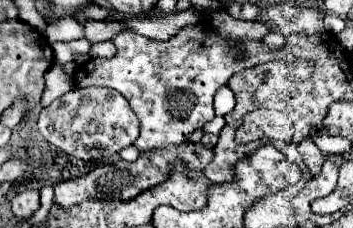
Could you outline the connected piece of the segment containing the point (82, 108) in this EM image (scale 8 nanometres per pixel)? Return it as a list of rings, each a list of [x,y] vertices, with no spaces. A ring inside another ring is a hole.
[[[88,87],[72,89],[58,97],[52,105],[42,109],[38,117],[38,129],[50,145],[76,159],[94,161],[114,155],[122,147],[132,145],[138,139],[138,117],[118,91]]]

